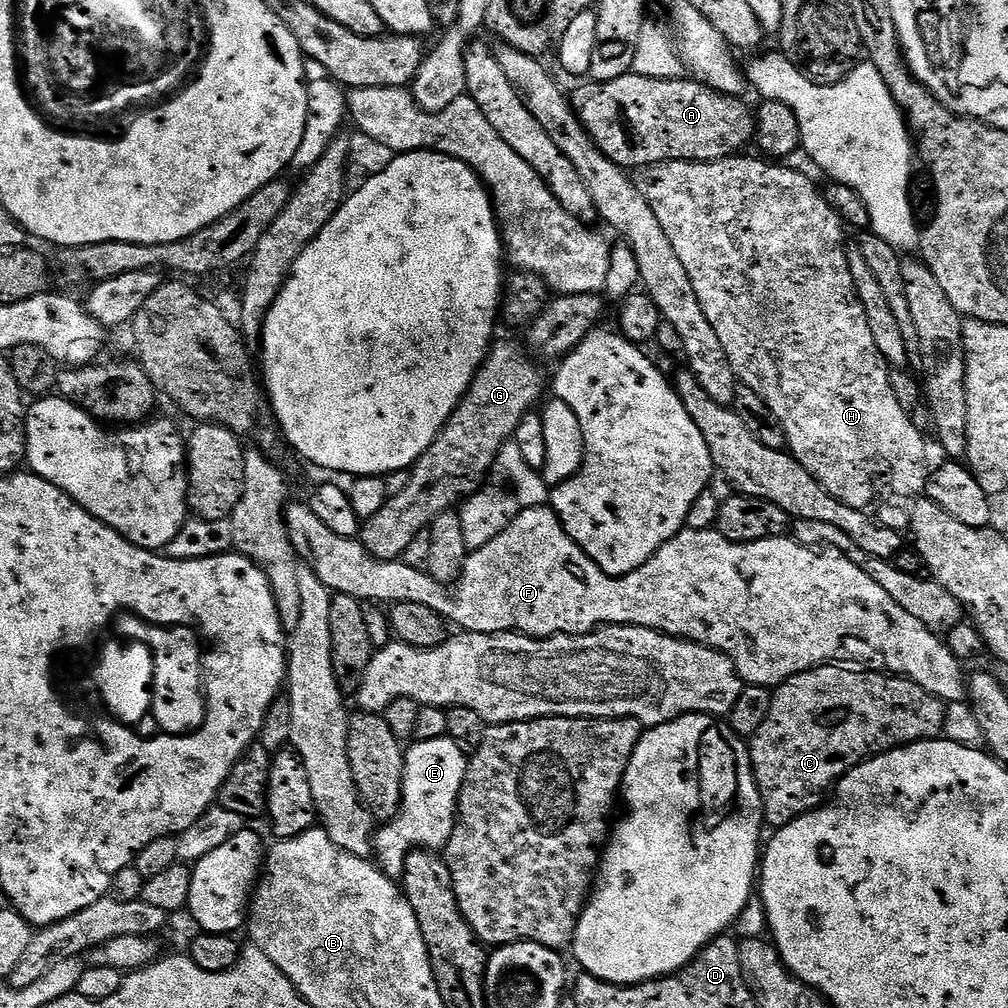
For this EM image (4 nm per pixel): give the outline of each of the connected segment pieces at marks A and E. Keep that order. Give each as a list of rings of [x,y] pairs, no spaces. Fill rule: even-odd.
[[[631,71],[610,82],[584,82],[581,88],[571,89],[572,109],[583,122],[584,129],[596,144],[619,168],[633,170],[647,164],[659,166],[672,160],[695,160],[697,164],[709,164],[711,160],[725,160],[745,151],[756,135],[756,118],[753,109],[747,108],[739,96],[727,96],[714,91],[707,84],[687,78],[650,78]]]
[[[447,736],[422,742],[416,740],[404,753],[404,800],[400,812],[375,833],[374,856],[386,875],[404,875],[406,858],[417,850],[442,850],[456,825],[456,808],[468,773],[469,757]]]

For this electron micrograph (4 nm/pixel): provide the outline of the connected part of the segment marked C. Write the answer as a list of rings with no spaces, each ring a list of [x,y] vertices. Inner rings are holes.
[[[831,663],[818,668],[811,668],[809,672],[803,672],[797,676],[791,676],[788,680],[784,680],[772,693],[770,715],[767,716],[766,722],[762,722],[762,726],[758,726],[756,733],[750,737],[752,768],[756,772],[756,781],[760,783],[760,797],[764,803],[765,825],[772,830],[784,828],[790,822],[798,819],[799,816],[805,816],[808,812],[814,811],[814,809],[825,803],[826,797],[839,784],[842,777],[852,768],[859,766],[863,760],[867,760],[869,756],[876,756],[879,752],[889,752],[892,748],[902,748],[906,744],[916,744],[920,740],[937,739],[944,731],[945,713],[945,701],[939,700],[938,697],[930,694],[925,688],[914,683],[914,681],[895,674],[857,670],[852,666],[837,666],[835,663]]]

